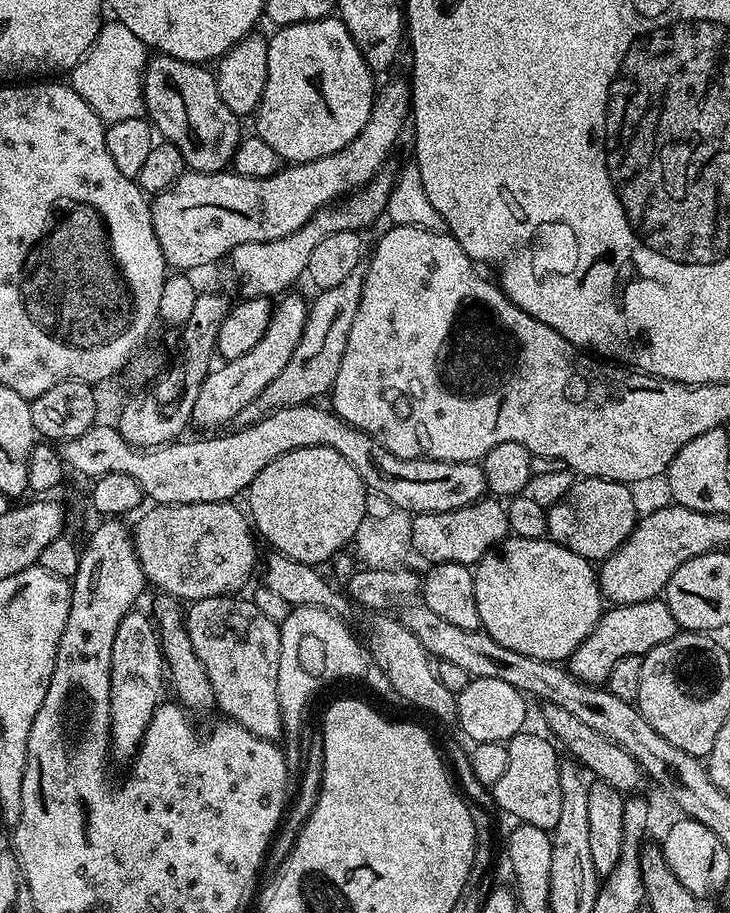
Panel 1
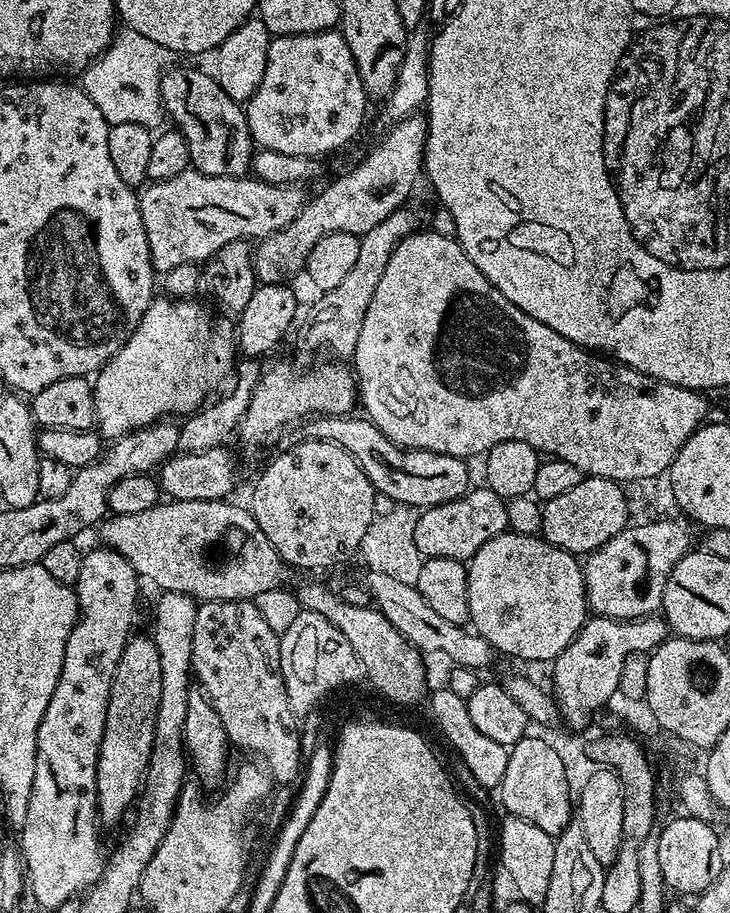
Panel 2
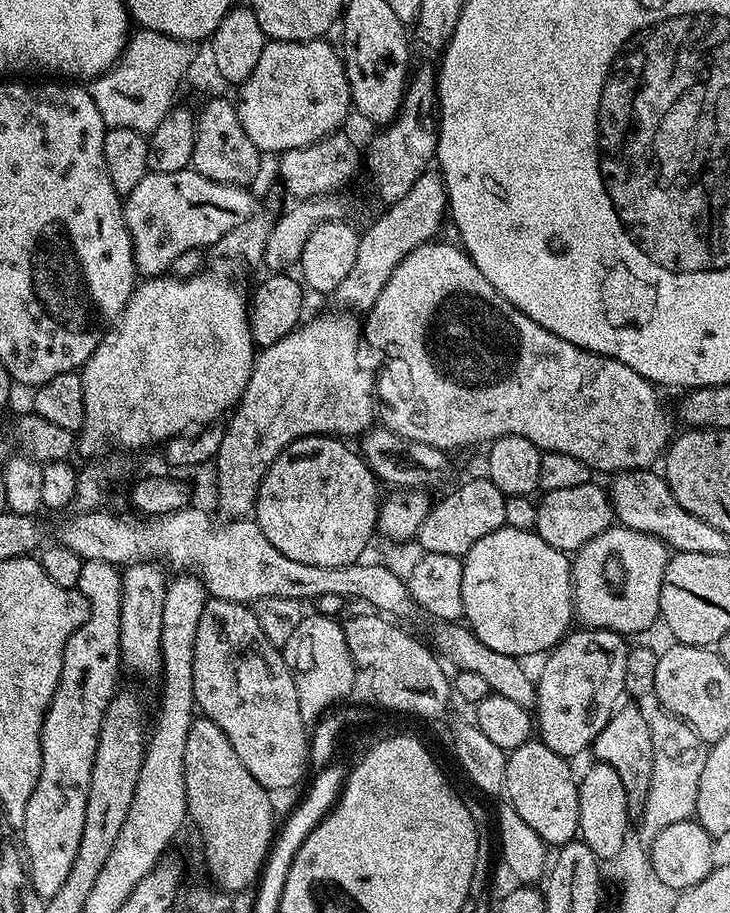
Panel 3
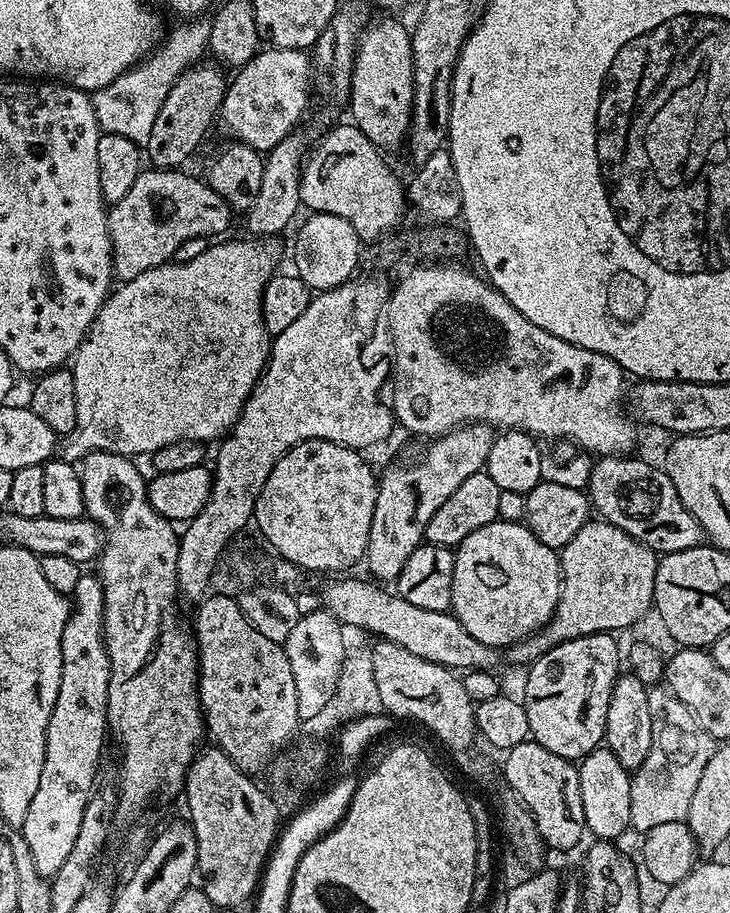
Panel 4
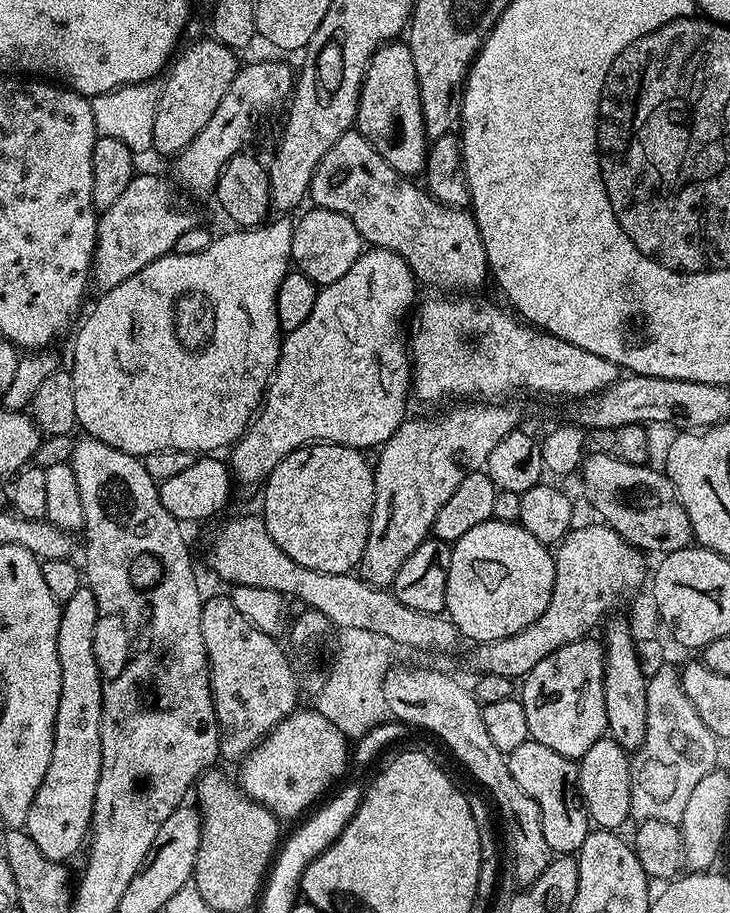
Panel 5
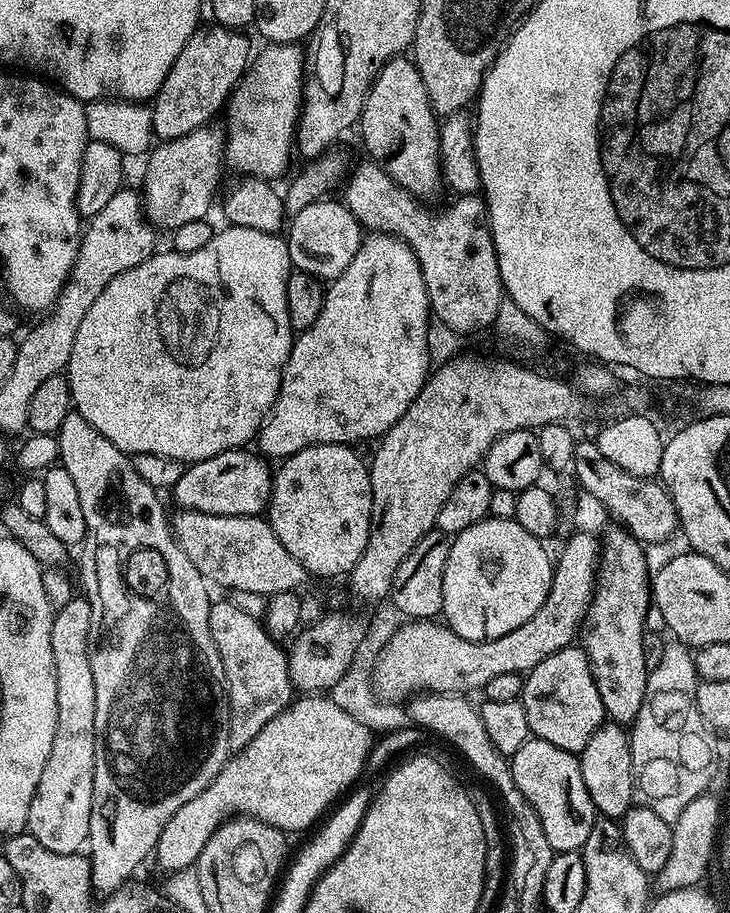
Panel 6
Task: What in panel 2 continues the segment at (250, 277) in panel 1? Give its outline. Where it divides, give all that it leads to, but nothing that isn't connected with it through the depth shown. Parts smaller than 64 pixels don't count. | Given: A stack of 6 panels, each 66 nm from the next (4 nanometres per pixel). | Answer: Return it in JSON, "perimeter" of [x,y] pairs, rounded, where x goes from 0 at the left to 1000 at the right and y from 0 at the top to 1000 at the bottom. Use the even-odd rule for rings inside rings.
{"perimeter":[[[579,122],[551,129],[536,137],[532,145],[504,168],[495,180],[455,197],[433,216],[423,218],[416,228],[386,252],[360,260],[349,268],[345,290],[356,311],[395,311],[418,297],[425,274],[436,269],[436,261],[447,256],[501,257],[518,243],[529,243],[534,234],[560,222],[559,214],[578,197],[581,161],[586,150],[586,128]]]}

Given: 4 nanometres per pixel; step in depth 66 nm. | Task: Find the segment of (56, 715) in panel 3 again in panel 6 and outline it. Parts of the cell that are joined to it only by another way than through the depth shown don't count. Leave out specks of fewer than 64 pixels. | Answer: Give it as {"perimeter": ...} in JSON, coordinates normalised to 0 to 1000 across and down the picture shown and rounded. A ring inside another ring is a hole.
{"perimeter":[[[100,652],[90,664],[75,667],[71,676],[71,689],[68,690],[68,712],[74,712],[74,738],[79,747],[79,791],[74,804],[74,817],[68,817],[68,830],[63,830],[63,843],[58,843],[58,853],[52,857],[52,865],[47,865],[47,878],[41,878],[41,896],[37,910],[44,912],[63,931],[74,931],[74,935],[101,935],[110,933],[119,926],[123,913],[123,883],[129,874],[129,830],[132,829],[132,814],[129,813],[129,738],[123,738],[123,721],[121,720],[121,696],[123,694],[123,659],[114,652]]]}

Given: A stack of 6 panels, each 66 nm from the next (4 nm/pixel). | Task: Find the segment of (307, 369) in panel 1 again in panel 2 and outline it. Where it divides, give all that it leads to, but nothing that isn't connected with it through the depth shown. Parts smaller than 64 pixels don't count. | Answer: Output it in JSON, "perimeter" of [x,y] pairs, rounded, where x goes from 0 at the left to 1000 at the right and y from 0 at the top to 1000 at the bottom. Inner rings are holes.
{"perimeter":[[[563,227],[547,228],[529,243],[518,243],[512,252],[493,260],[490,269],[490,283],[485,286],[474,306],[458,318],[440,320],[432,326],[427,338],[423,340],[422,356],[411,368],[411,377],[422,386],[438,386],[445,381],[456,386],[460,392],[481,392],[490,379],[490,365],[496,363],[496,348],[501,344],[501,335],[507,335],[507,326],[512,326],[512,318],[523,304],[523,296],[529,296],[529,287],[534,278],[545,269],[548,263],[553,263],[571,253],[570,237],[563,232]]]}

